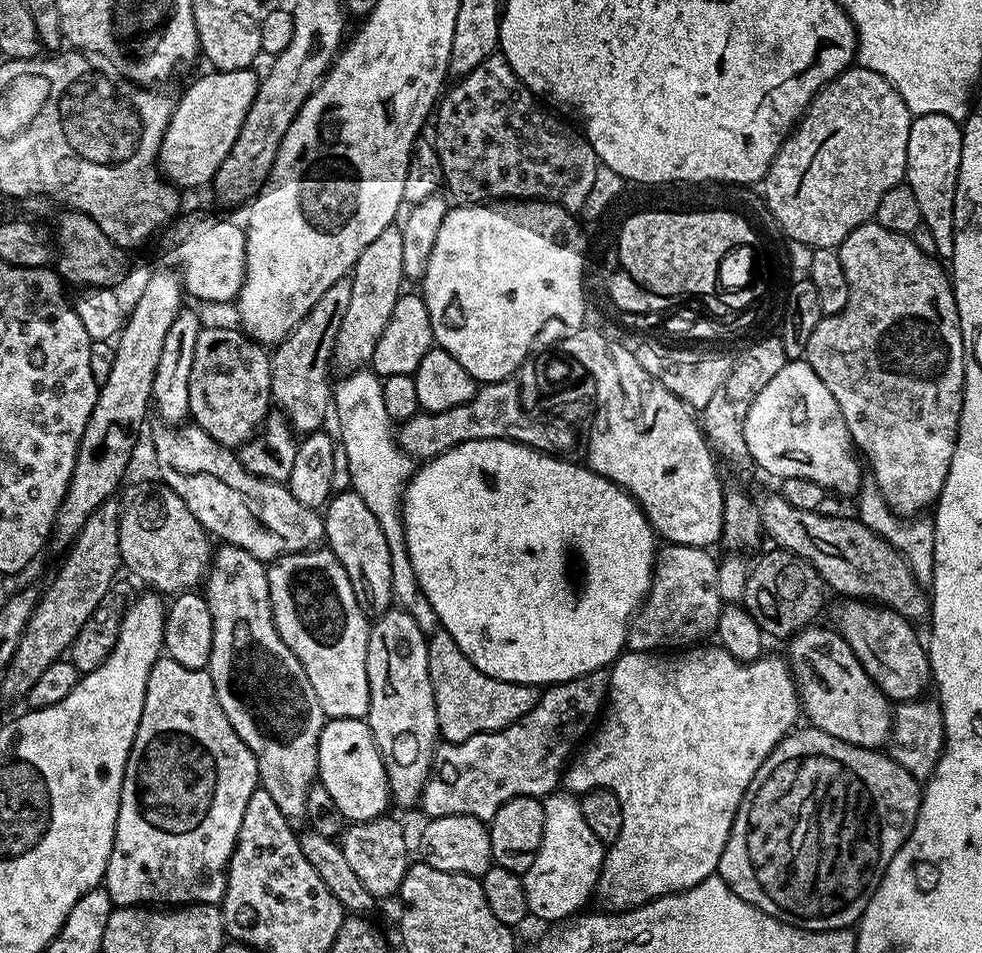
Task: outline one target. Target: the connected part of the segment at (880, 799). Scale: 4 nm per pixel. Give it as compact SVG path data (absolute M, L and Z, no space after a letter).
M811 726L797 727L783 736L778 746L774 746L774 750L768 755L766 762L758 766L758 774L754 774L750 786L744 791L744 797L732 823L730 838L726 842L726 850L722 850L718 875L724 879L726 886L730 886L730 890L734 890L734 894L738 894L738 898L750 902L750 906L770 914L776 920L793 924L795 928L805 928L807 932L851 929L866 910L876 889L880 887L884 871L890 866L894 854L898 854L898 850L912 833L920 809L921 791L921 781L902 770L902 766L895 764L891 755L871 748L859 748L850 742L842 742L842 738L834 738L834 734L826 734Z

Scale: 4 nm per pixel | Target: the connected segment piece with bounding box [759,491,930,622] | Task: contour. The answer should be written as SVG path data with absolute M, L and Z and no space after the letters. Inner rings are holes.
M779 491L761 499L759 506L767 539L772 539L777 549L793 552L812 563L831 591L833 588L841 592L844 598L883 604L913 622L929 619L929 593L925 585L917 582L903 552L870 530L859 518L848 514L823 516L818 511L798 510L798 506L792 506Z

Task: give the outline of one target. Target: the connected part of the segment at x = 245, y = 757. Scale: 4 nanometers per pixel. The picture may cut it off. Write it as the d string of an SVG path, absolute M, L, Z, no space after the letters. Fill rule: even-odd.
M161 658L154 666L154 670L150 670L150 682L146 682L146 702L142 706L142 718L138 722L134 746L126 762L114 842L102 881L102 886L110 894L113 905L118 908L186 904L219 905L224 899L224 891L228 885L228 863L238 842L238 830L242 830L242 814L246 814L246 802L250 802L250 794L254 794L259 782L260 775L254 754L246 746L246 742L242 742L242 738L234 734L230 718L226 718L226 714L222 714L222 706L218 706L218 694L214 690L212 675L205 669L187 668L173 660Z

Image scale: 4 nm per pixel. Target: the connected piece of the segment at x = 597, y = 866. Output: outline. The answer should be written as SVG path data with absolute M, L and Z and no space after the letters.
M557 790L543 797L542 803L546 814L542 846L538 850L538 858L534 858L534 866L522 873L526 906L529 917L552 920L548 922L563 922L579 913L583 909L580 907L588 899L593 899L604 865L606 844L587 826L580 809L580 801L575 795Z

